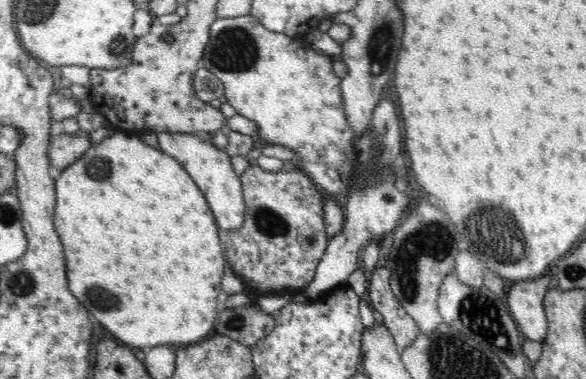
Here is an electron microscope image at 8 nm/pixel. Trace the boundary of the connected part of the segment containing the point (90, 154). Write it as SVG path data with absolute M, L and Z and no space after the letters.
M117 130L112 136L107 136L99 144L89 147L75 163L67 166L56 174L55 180L55 213L54 225L65 252L65 268L67 268L67 283L69 289L79 297L87 309L99 319L99 323L113 333L117 339L128 347L144 350L155 345L173 345L181 347L199 343L214 334L217 313L221 307L217 295L221 291L221 277L224 270L224 249L219 239L219 228L209 204L199 186L183 169L183 166L170 155L149 146L137 136Z

